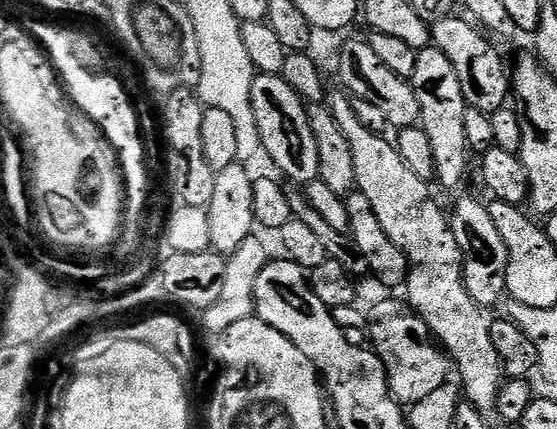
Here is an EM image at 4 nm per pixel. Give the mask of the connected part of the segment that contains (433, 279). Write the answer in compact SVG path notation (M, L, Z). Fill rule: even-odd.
M343 91L340 92L333 96L331 93L326 103L334 122L338 122L338 130L342 130L346 142L350 144L350 154L354 154L356 188L366 194L370 210L374 210L374 218L378 218L382 230L386 230L390 242L394 242L394 246L398 246L398 250L402 250L402 254L406 256L407 307L419 316L434 337L435 343L454 365L455 371L456 368L460 371L459 383L466 400L480 413L491 413L500 393L502 368L496 361L493 333L488 333L487 326L480 321L478 305L464 289L460 251L458 242L454 242L449 217L445 213L443 216L439 206L432 201L432 196L424 185L427 184L425 177L414 174L414 170L406 166L391 139L385 138L381 133L366 130L366 126L362 126L362 122L358 122L358 116L354 114L352 100Z

